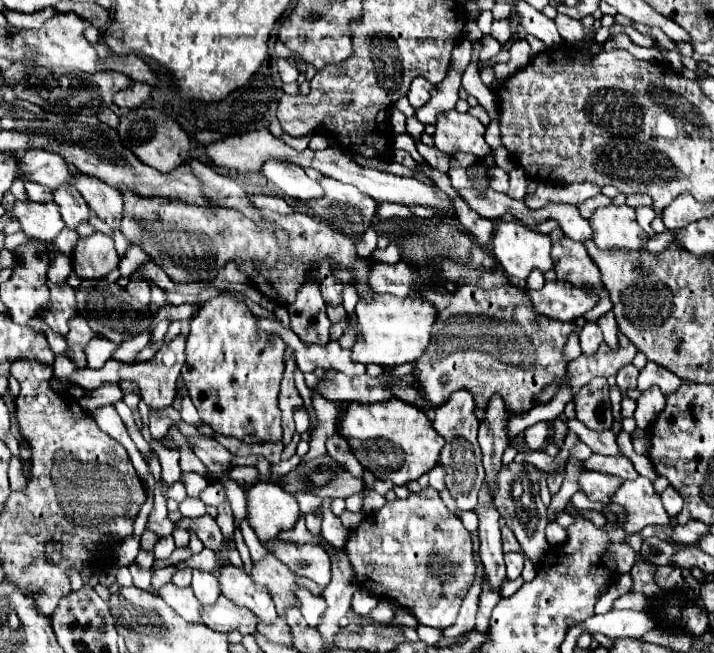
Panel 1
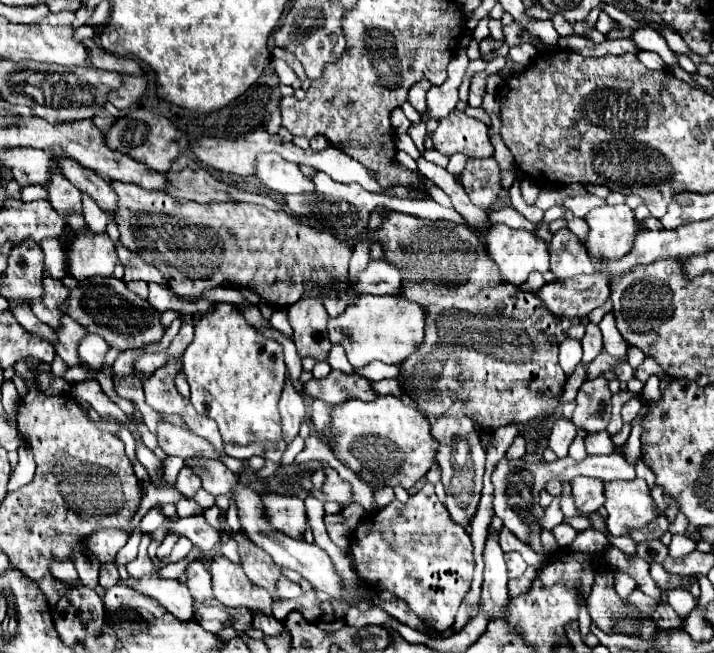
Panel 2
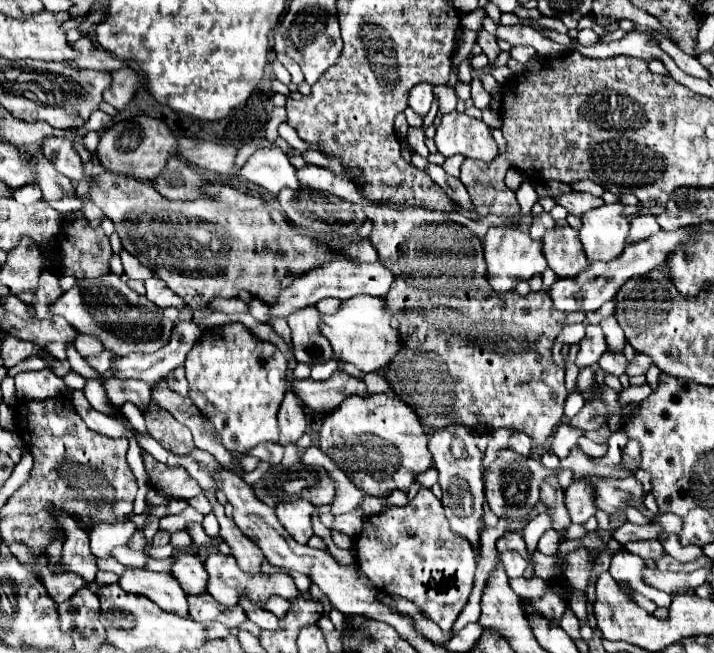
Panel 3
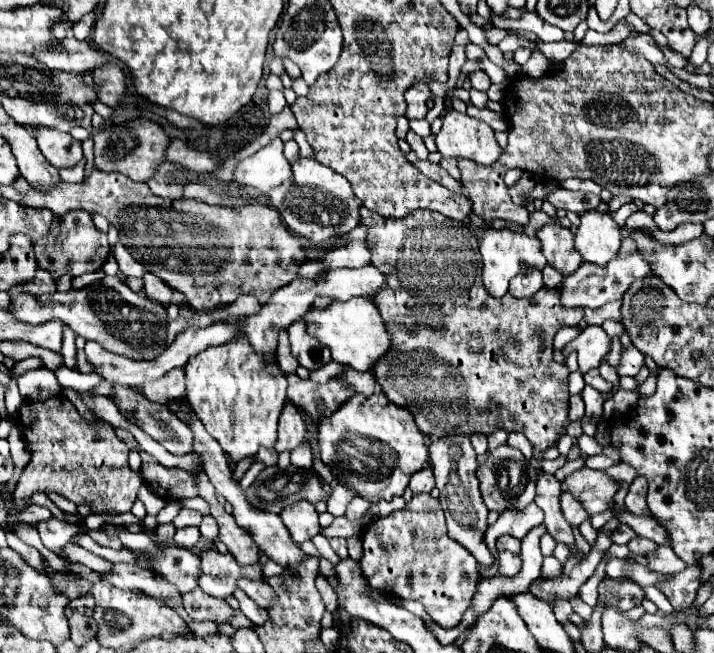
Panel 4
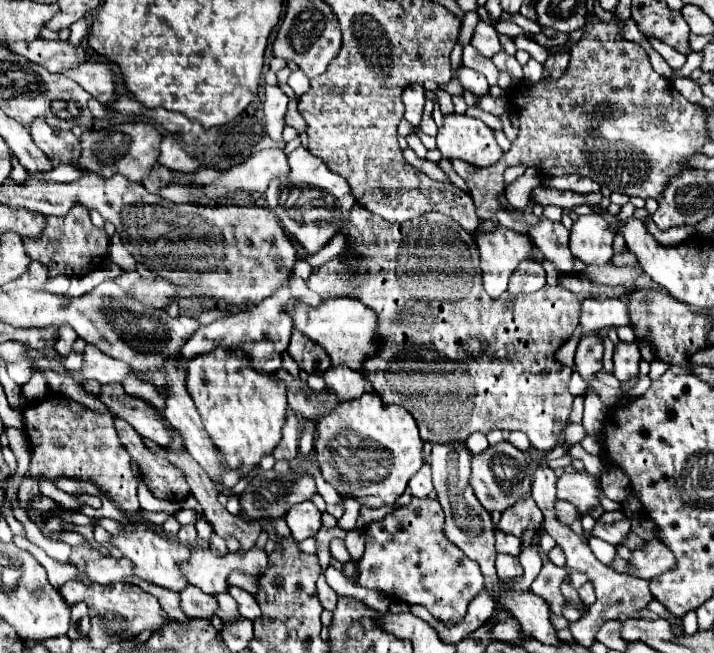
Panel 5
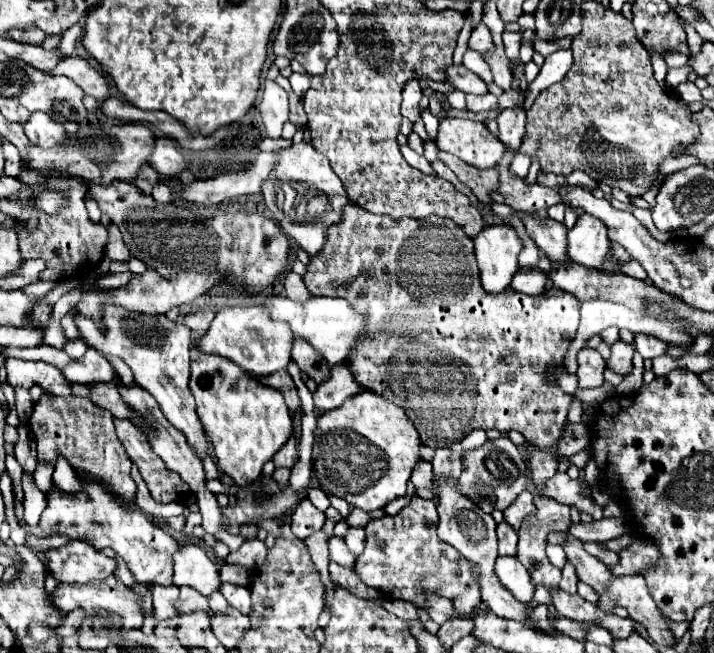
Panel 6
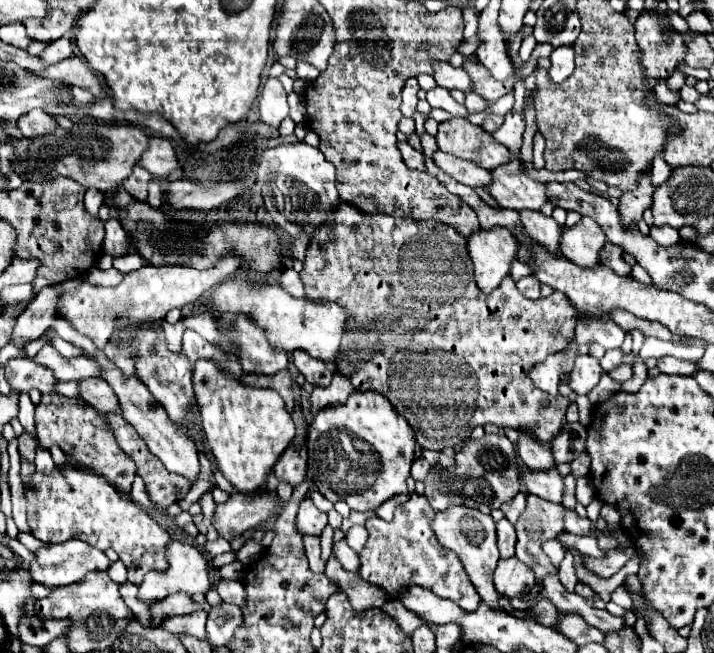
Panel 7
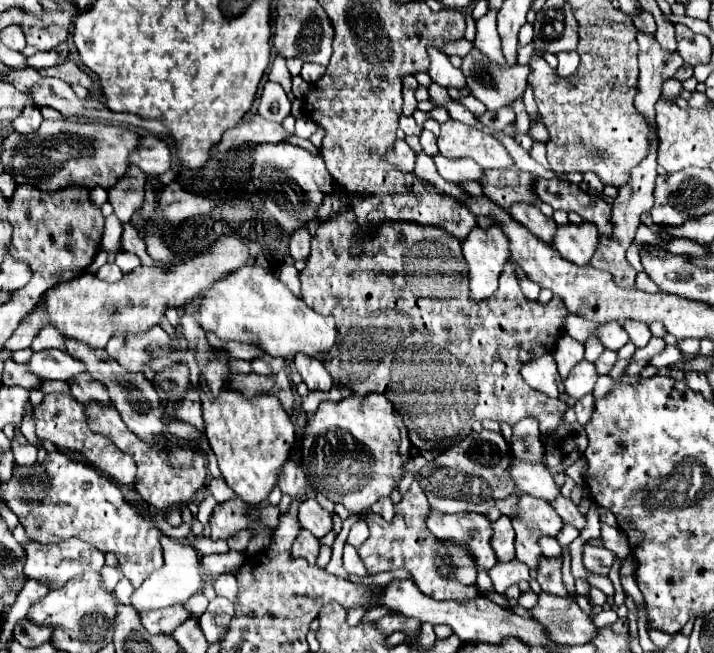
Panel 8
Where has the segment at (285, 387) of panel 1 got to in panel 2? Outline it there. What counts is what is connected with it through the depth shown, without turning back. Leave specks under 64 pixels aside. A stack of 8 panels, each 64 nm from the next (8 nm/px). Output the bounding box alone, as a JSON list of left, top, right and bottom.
[280,378,304,442]

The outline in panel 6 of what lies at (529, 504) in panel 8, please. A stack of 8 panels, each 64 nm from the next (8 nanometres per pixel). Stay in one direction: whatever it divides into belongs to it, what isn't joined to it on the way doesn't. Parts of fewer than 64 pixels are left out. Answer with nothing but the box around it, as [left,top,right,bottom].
[518,496,570,590]

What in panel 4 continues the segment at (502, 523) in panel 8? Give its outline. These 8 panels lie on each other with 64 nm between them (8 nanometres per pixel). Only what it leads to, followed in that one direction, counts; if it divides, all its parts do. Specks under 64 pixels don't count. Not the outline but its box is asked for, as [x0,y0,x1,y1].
[496,536,520,554]

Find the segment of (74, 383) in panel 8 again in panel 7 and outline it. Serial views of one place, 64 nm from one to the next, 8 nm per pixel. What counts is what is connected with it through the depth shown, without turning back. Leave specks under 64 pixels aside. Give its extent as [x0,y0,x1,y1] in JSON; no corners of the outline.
[80,378,122,414]

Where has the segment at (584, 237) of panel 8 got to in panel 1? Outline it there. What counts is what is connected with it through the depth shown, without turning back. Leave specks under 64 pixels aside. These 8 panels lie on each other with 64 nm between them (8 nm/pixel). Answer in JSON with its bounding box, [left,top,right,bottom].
[592,204,650,250]

